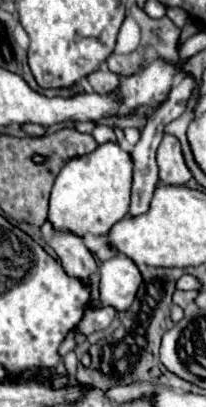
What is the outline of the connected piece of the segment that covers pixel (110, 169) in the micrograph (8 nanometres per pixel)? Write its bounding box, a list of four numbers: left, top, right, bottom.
[49,142,133,236]

